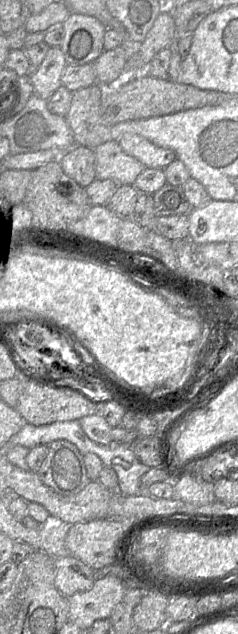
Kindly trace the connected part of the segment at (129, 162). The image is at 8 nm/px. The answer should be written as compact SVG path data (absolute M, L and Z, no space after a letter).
M109 139L94 148L96 179L112 180L118 185L133 185L145 169L134 157L125 153L117 141Z

